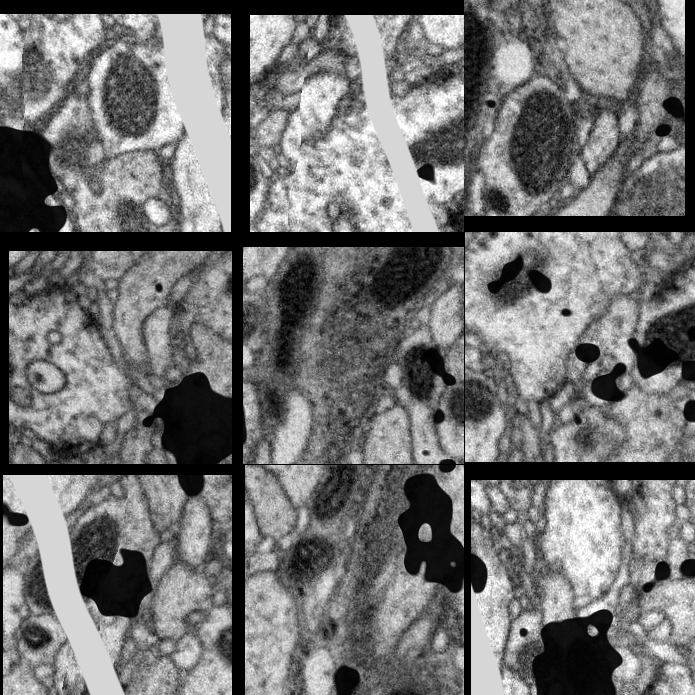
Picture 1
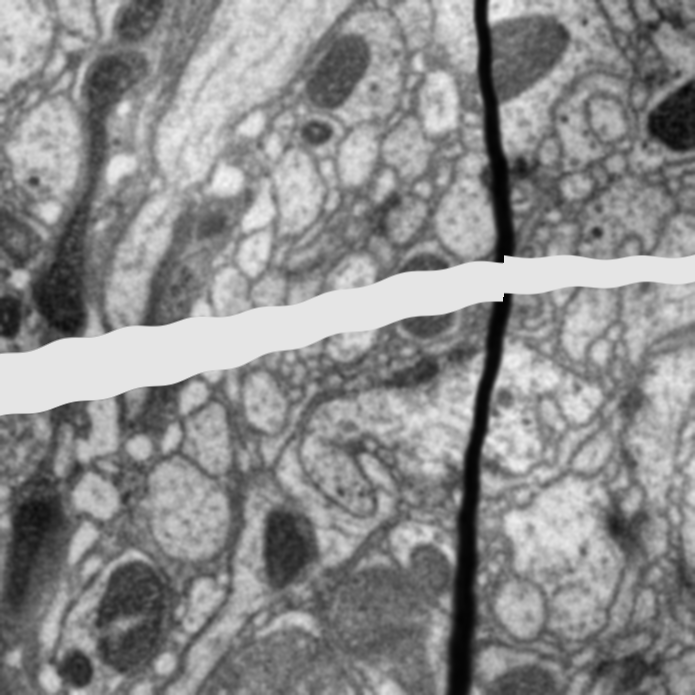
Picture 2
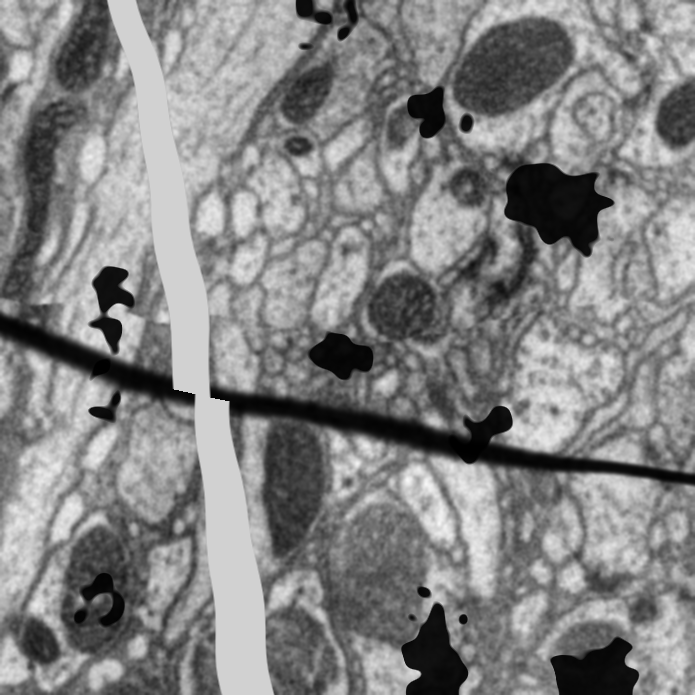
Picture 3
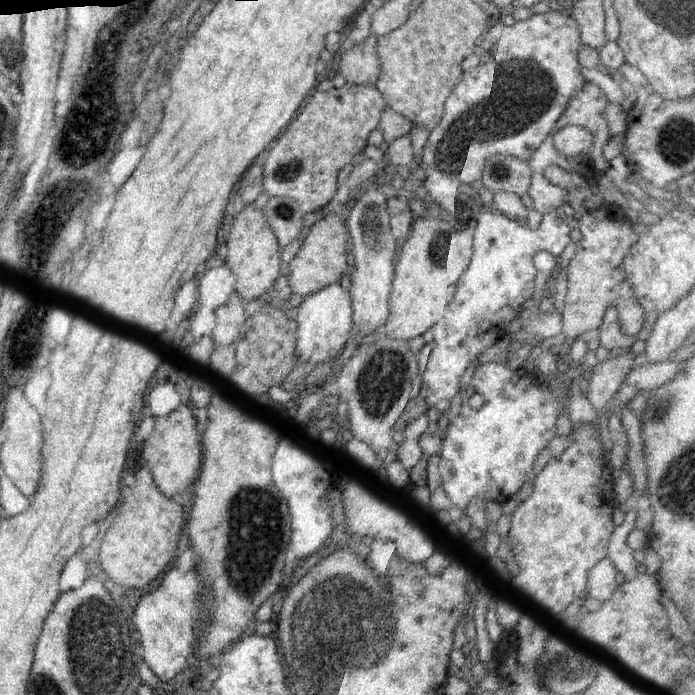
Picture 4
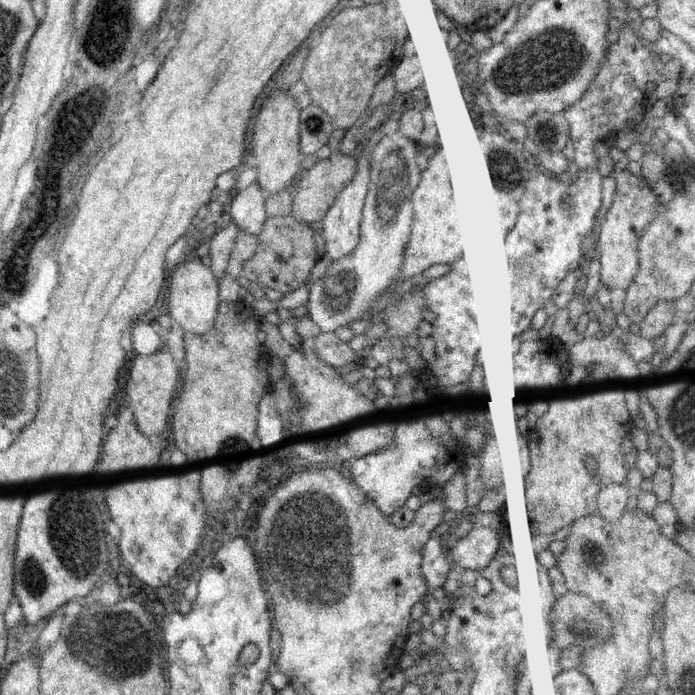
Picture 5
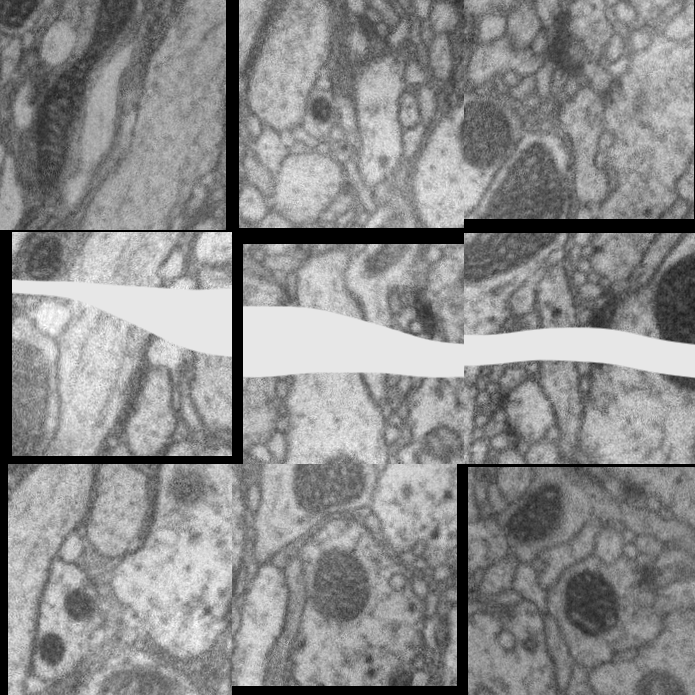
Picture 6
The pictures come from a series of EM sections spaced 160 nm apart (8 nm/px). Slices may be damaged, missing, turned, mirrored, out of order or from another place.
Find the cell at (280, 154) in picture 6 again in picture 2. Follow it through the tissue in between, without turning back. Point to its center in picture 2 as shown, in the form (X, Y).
(255, 255)

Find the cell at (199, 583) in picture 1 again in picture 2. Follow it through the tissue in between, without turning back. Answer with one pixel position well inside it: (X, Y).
(407, 151)

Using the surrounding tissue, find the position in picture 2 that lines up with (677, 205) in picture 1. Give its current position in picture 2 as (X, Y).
(273, 676)

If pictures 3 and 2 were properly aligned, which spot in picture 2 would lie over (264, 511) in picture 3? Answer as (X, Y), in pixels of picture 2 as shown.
(258, 551)

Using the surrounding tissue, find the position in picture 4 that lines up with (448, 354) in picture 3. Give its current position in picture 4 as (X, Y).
(387, 423)

